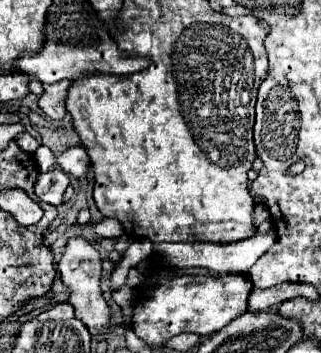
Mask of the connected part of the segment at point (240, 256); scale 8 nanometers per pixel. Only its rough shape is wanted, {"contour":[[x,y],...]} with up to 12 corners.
{"contour":[[247,240],[157,244],[169,266],[245,274],[277,240]]}

